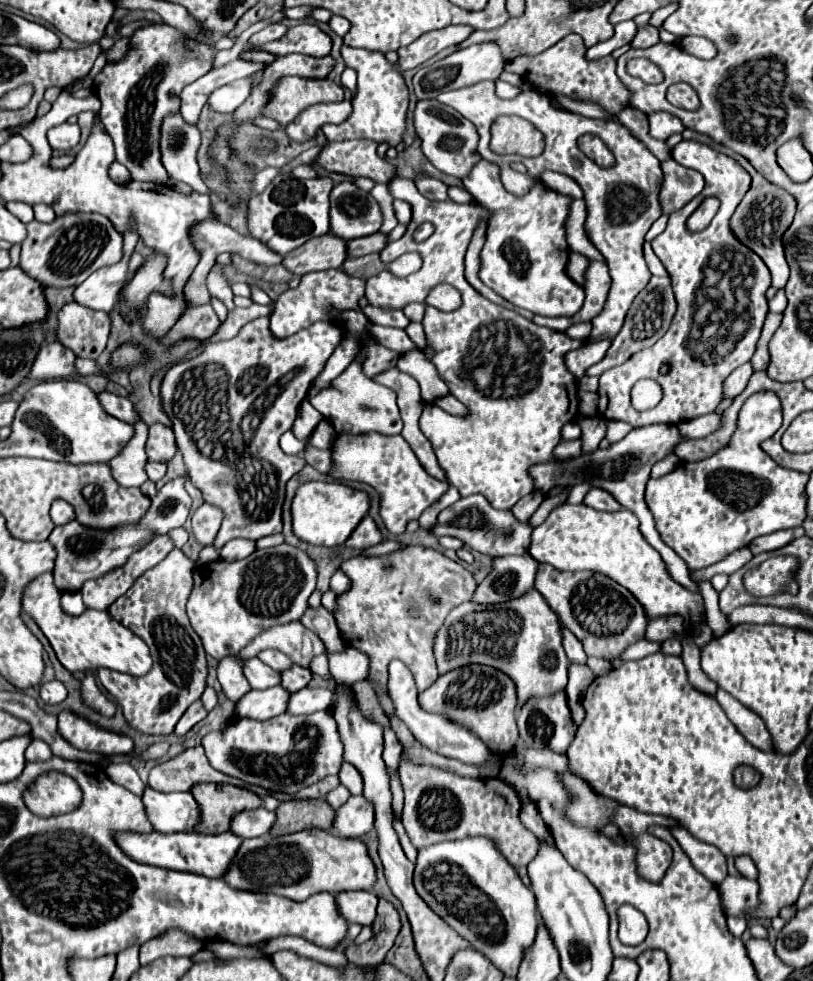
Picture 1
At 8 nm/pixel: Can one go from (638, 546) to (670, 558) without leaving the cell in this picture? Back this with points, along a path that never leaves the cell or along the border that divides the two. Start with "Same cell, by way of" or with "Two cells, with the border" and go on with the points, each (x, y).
Two cells, with the border (622, 508), (633, 512), (637, 516), (641, 534), (658, 552), (658, 555), (661, 555), (673, 580), (681, 584), (682, 587), (699, 592)

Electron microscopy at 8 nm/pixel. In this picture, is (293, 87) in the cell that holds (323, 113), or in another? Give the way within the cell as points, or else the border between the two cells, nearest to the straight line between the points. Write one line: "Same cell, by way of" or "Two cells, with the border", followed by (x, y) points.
Two cells, with the border (284, 130), (287, 124), (293, 122), (293, 120), (302, 111), (305, 111), (305, 108), (313, 107), (315, 104), (337, 103), (347, 98)

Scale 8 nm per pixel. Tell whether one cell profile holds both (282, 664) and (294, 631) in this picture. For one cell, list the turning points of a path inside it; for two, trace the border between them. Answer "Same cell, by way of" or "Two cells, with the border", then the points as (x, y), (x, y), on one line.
Two cells, with the border (257, 657), (257, 654), (263, 650), (277, 649), (287, 654), (294, 662), (294, 665)

